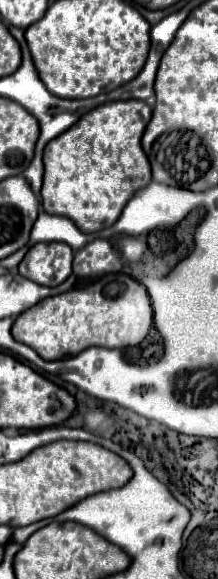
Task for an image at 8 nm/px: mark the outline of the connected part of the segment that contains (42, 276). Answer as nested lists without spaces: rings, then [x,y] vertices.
[[[34,244],[20,262],[20,274],[42,286],[58,286],[72,274],[74,250],[68,244]]]

